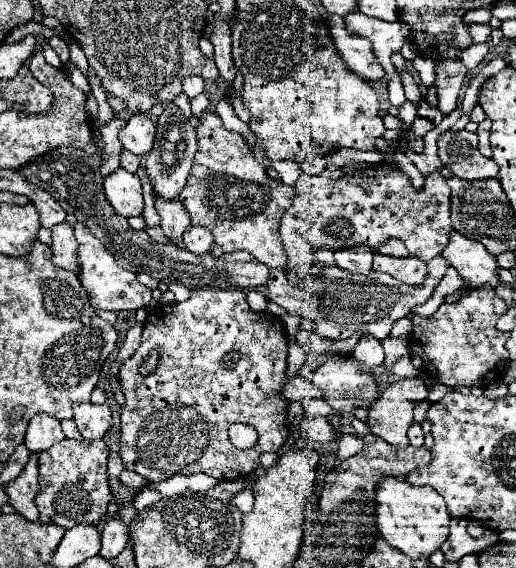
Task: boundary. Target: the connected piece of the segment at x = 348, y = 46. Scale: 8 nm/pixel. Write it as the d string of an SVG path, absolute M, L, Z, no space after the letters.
M330 16L330 32L332 32L338 54L342 56L344 64L352 72L356 72L368 80L376 80L376 78L384 76L384 70L376 62L376 56L372 52L370 40L368 38L354 38L352 34L348 34L344 30L344 18Z

